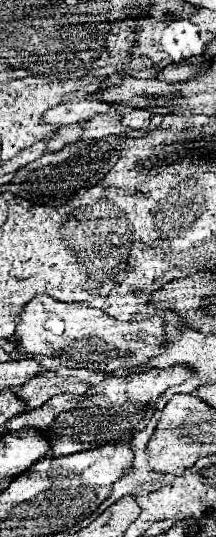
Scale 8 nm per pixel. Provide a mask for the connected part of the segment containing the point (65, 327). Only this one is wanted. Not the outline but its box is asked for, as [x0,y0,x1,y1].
[16,295,166,373]

